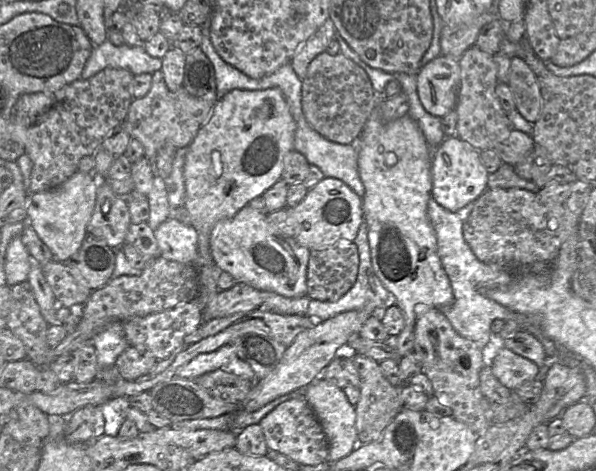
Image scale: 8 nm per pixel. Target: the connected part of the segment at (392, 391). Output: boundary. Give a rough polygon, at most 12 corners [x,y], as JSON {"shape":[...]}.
{"shape":[[351,359],[361,380],[358,440],[378,440],[400,412],[400,390],[378,362]]}

